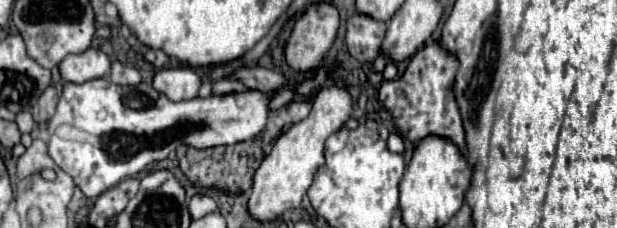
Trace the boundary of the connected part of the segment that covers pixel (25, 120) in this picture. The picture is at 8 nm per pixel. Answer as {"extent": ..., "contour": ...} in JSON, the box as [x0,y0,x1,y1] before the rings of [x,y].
{"extent":[16,111,34,133],"contour":[[[20,111],[20,113],[16,115],[16,123],[18,123],[18,129],[20,129],[22,133],[30,133],[30,131],[34,129],[34,119],[32,119],[30,111]]]}

